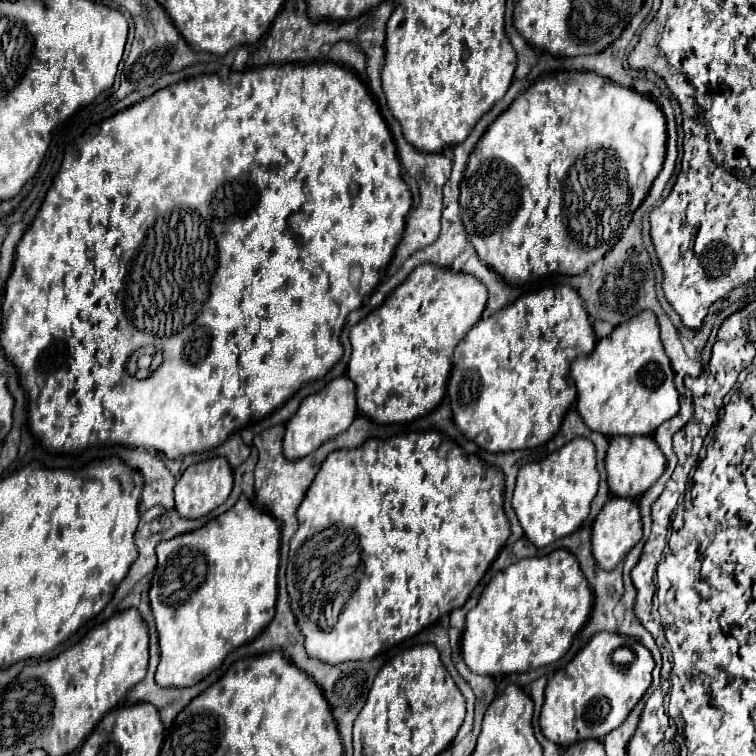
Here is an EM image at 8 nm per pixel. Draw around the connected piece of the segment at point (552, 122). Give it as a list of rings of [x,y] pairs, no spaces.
[[[559,70],[519,94],[471,150],[461,182],[461,220],[479,258],[509,286],[545,274],[583,274],[617,244],[665,158],[667,126],[657,102],[595,72]]]

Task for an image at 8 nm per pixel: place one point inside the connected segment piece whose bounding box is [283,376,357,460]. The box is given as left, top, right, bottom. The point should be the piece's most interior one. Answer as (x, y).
(320, 417)

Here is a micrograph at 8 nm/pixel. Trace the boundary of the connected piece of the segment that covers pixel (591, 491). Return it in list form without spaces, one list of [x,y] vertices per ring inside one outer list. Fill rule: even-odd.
[[[573,438],[547,458],[525,464],[517,476],[513,510],[527,540],[537,548],[545,548],[575,532],[589,514],[589,504],[597,494],[597,482],[599,472],[595,468],[595,448],[587,438]]]

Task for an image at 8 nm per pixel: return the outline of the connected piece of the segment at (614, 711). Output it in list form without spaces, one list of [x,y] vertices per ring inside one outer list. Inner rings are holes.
[[[611,632],[595,634],[573,656],[573,660],[565,668],[557,670],[547,682],[545,702],[539,716],[545,738],[557,742],[559,746],[569,746],[587,738],[601,740],[613,728],[621,726],[621,722],[651,686],[653,666],[655,662],[651,652],[639,640]],[[623,646],[631,650],[633,660],[627,664],[615,664],[613,652]]]

